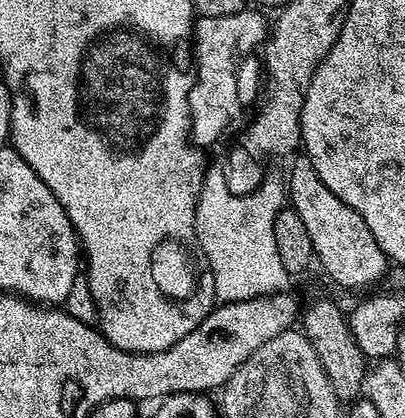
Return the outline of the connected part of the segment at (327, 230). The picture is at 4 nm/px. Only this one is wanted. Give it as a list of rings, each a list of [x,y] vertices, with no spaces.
[[[304,153],[294,161],[290,167],[290,179],[288,175],[288,203],[296,213],[300,213],[300,221],[304,221],[304,226],[308,228],[317,266],[322,266],[330,274],[336,286],[347,287],[350,291],[358,291],[380,281],[382,283],[387,278],[388,260],[380,245],[376,245],[372,229],[364,225],[364,217],[360,217],[352,205],[344,205],[344,201],[340,201],[340,197],[336,197],[324,181],[320,181],[316,165],[312,165]]]

